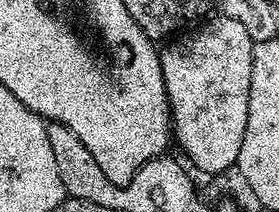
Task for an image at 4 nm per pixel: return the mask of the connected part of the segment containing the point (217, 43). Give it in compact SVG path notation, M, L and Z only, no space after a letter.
M224 16L210 17L201 25L193 28L198 30L190 29L188 33L181 36L186 38L178 37L173 40L178 42L170 41L168 43L170 46L160 51L161 71L165 81L165 91L169 97L171 134L176 145L178 142L182 152L203 173L221 174L224 170L232 171L236 167L239 160L239 147L243 144L243 132L247 132L254 42L251 36L247 36L247 28L243 28L243 24Z

